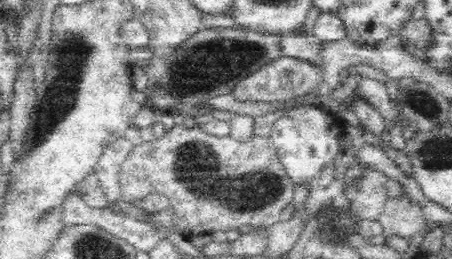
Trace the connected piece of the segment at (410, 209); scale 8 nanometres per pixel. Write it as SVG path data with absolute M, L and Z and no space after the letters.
M395 194L386 200L383 213L378 217L382 226L382 236L397 234L412 237L423 227L423 212L418 204L407 196Z

